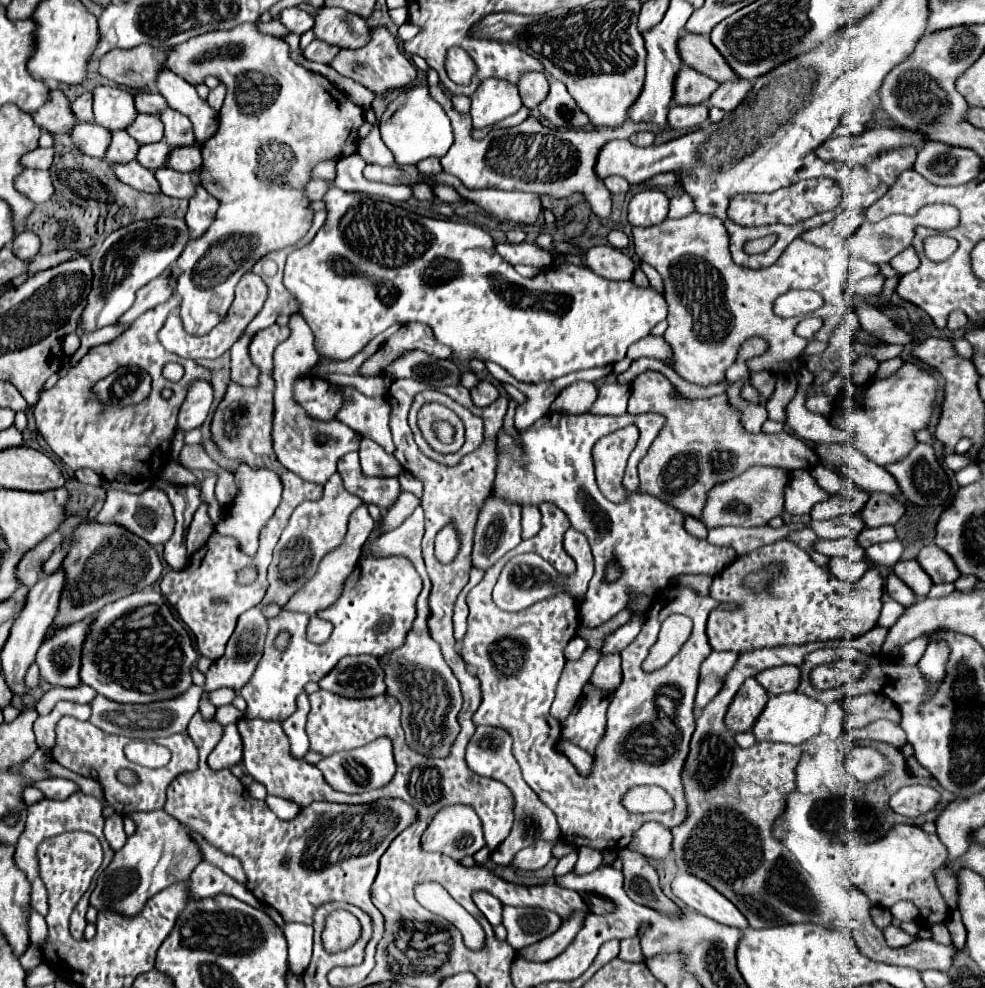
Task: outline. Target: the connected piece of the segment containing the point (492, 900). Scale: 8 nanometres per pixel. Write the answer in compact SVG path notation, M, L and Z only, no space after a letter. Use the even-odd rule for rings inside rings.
M476 893L472 897L474 897L474 905L482 911L482 915L492 925L498 925L502 921L502 903L496 897L492 897L488 893Z

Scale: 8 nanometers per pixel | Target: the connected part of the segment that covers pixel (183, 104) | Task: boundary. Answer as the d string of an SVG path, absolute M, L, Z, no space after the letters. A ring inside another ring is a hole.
M162 69L160 75L156 77L156 87L158 87L158 93L164 95L170 109L180 111L182 115L188 115L188 119L192 121L194 137L198 145L202 145L206 139L210 139L216 133L218 113L198 97L192 85L176 77L172 71Z

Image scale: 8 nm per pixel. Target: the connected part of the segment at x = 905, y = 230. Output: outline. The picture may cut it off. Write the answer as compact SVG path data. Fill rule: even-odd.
M892 215L878 223L866 221L852 237L848 237L846 249L868 263L888 263L910 245L914 227L914 217L908 215Z

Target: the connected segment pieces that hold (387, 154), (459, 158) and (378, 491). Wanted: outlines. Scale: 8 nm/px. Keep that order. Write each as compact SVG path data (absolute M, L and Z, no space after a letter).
M372 109L364 111L364 121L373 125L373 128L366 137L360 139L360 142L358 142L358 154L368 164L378 164L381 166L396 165L391 151L382 142L378 119L376 119L376 115L374 115Z
M430 85L430 95L436 99L454 127L454 145L442 157L442 167L446 173L458 177L468 189L502 189L502 191L524 191L524 193L544 193L550 199L564 199L574 193L584 195L592 211L598 217L608 217L612 212L612 197L600 177L596 175L596 159L600 149L614 139L628 139L636 131L660 133L666 125L656 123L636 123L624 121L620 127L604 127L594 131L580 129L548 129L538 119L528 117L524 123L508 129L492 129L484 139L472 137L470 113L458 113L450 97L440 85Z
M346 453L338 459L338 473L344 481L344 487L358 495L364 503L374 503L378 507L392 507L400 485L396 477L366 477L362 473L358 453Z

